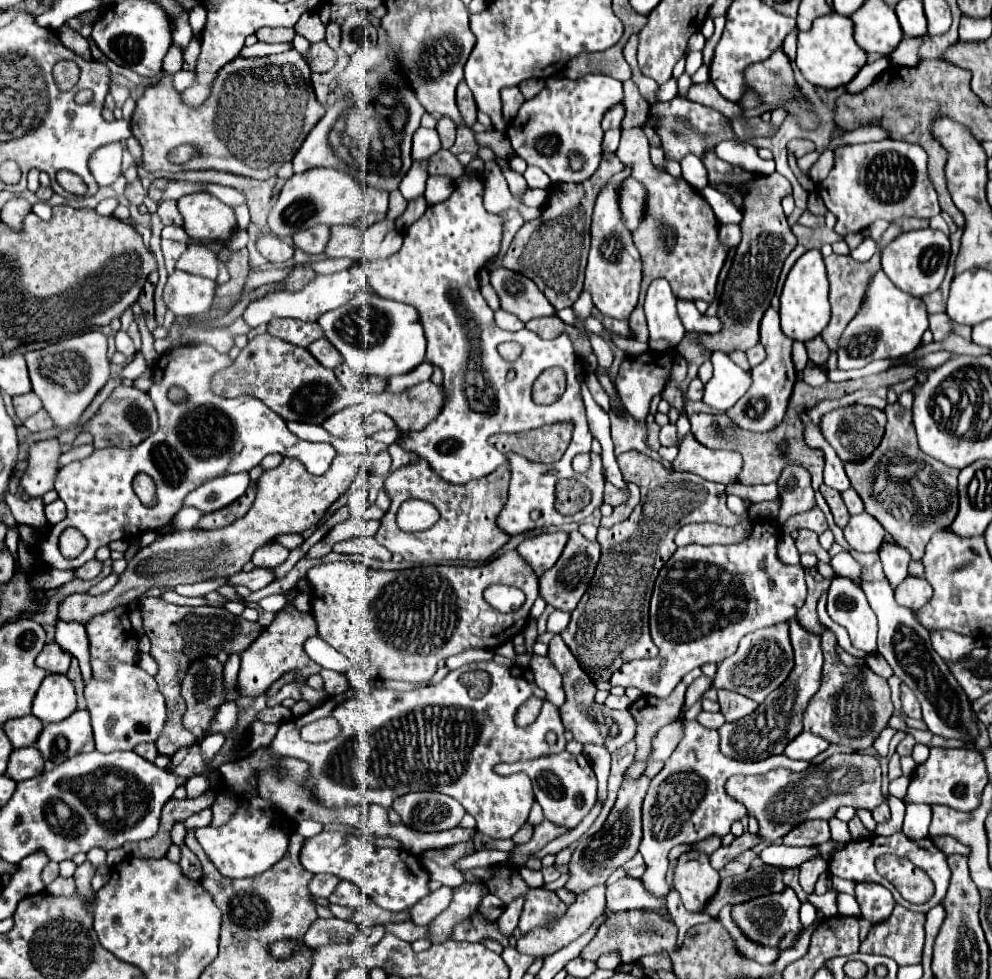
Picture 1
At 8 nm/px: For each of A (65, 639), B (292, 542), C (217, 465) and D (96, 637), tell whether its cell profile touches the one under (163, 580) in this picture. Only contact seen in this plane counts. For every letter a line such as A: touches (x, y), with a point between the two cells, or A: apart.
A: touches (72, 621)
B: touches (287, 533)
C: touches (303, 466)
D: touches (107, 611)

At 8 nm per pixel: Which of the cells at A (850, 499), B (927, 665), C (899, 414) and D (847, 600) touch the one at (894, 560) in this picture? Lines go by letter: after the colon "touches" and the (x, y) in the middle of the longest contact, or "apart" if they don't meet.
A: apart
B: touches (890, 585)
C: touches (905, 549)
D: apart

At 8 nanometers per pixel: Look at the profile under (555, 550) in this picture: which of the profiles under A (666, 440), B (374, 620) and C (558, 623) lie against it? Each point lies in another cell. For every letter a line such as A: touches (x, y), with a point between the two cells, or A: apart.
A: apart
B: touches (527, 563)
C: apart

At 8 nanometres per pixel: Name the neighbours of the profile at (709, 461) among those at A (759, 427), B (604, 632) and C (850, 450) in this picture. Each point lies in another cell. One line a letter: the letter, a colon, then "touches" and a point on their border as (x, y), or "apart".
A: apart
B: touches (700, 476)
C: apart

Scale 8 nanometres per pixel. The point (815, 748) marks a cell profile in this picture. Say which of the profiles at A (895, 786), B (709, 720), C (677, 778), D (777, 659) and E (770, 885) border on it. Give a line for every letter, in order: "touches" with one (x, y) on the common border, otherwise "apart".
A: apart
B: apart
C: touches (795, 759)
D: apart
E: apart

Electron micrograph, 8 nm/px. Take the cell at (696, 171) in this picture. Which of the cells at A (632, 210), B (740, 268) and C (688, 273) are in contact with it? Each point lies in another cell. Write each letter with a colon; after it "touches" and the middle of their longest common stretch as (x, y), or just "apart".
A: apart
B: touches (706, 170)
C: touches (690, 184)

